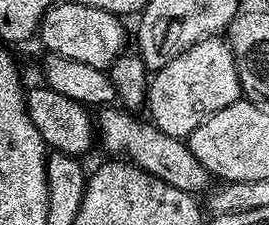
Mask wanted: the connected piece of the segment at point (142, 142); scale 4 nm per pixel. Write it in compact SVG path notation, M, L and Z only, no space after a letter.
M103 108L98 111L97 142L98 145L103 145L103 150L107 153L104 155L110 156L115 160L123 159L132 162L137 168L141 168L145 172L165 180L165 184L173 184L173 188L181 188L181 192L196 196L202 195L212 185L213 176L199 163L197 156L193 156L193 152L187 147L186 141L161 132L155 127L155 123L150 120L142 122L141 119L135 117L139 116L125 108Z

